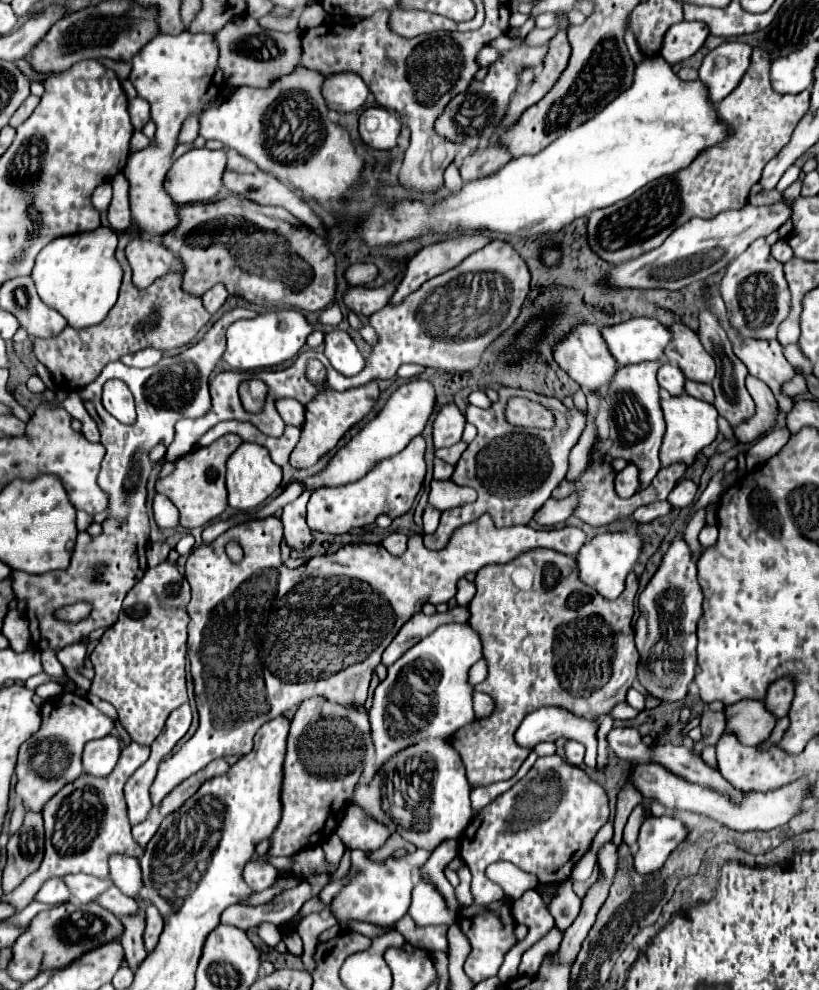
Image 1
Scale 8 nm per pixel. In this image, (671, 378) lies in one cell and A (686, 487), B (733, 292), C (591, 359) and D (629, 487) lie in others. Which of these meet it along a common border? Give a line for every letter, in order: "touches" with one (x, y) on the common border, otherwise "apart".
A: apart
B: apart
C: apart
D: apart

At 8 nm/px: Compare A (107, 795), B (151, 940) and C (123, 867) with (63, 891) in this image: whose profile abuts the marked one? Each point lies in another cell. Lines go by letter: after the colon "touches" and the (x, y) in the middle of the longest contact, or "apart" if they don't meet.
A: touches (45, 882)
B: apart
C: apart

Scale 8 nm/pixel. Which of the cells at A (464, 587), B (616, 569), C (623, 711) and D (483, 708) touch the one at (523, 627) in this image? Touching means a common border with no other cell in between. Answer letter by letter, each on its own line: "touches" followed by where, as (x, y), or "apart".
A: touches (475, 593)
B: touches (595, 588)
C: touches (613, 706)
D: touches (493, 701)

